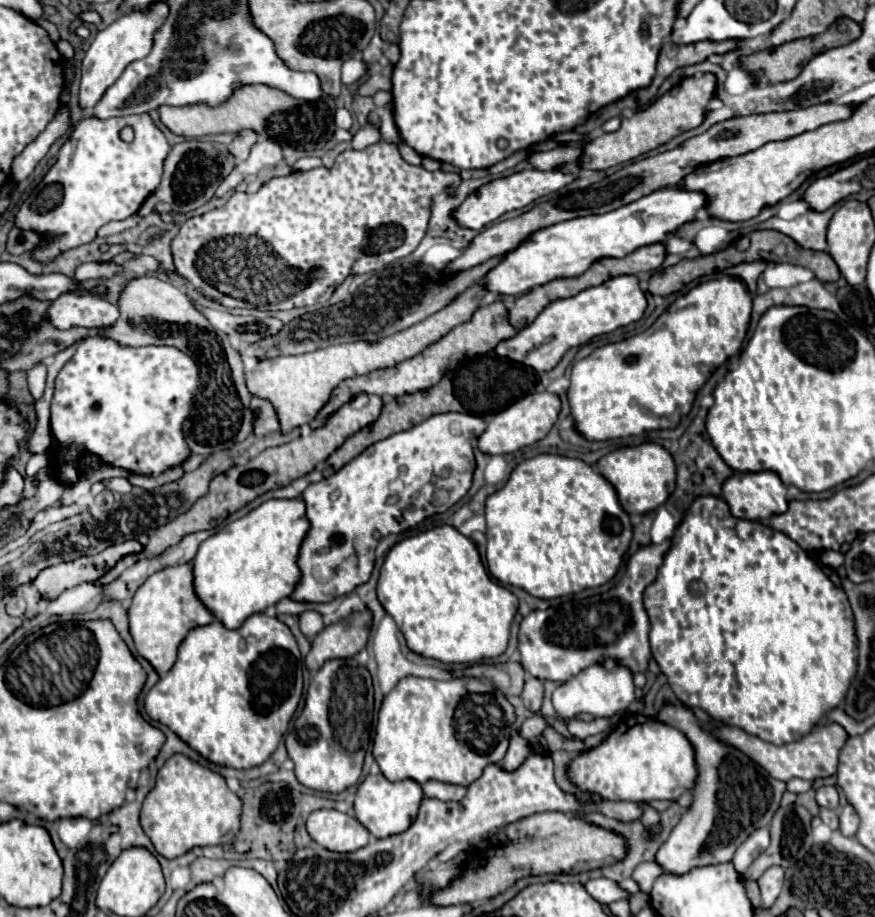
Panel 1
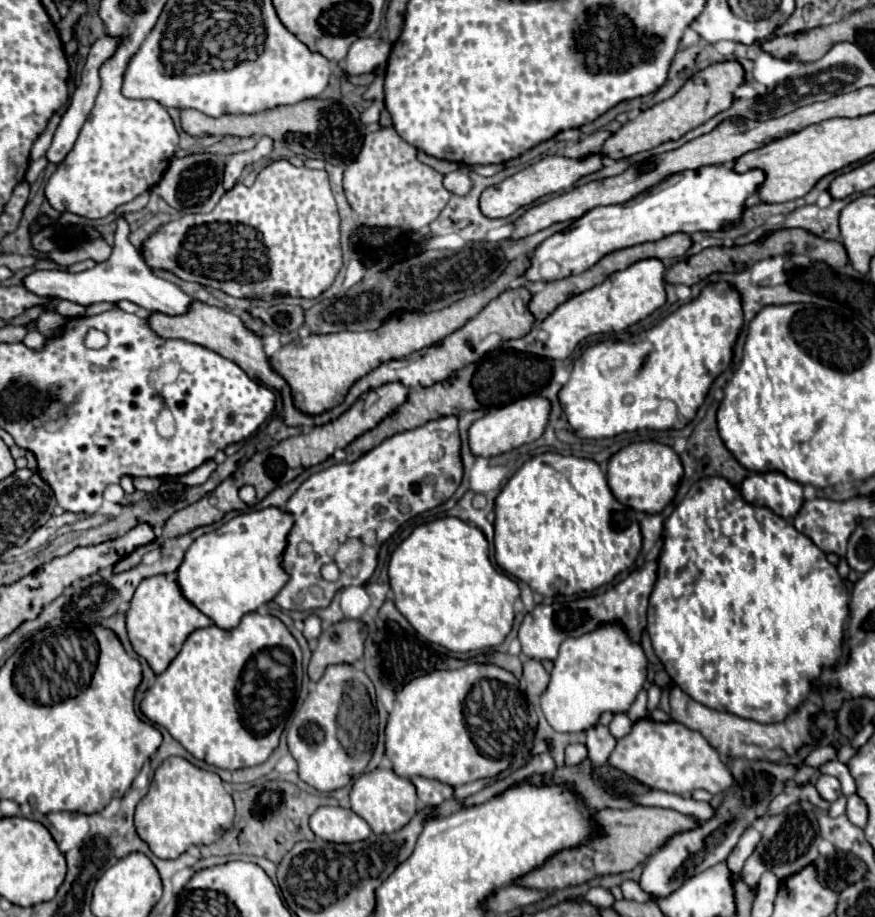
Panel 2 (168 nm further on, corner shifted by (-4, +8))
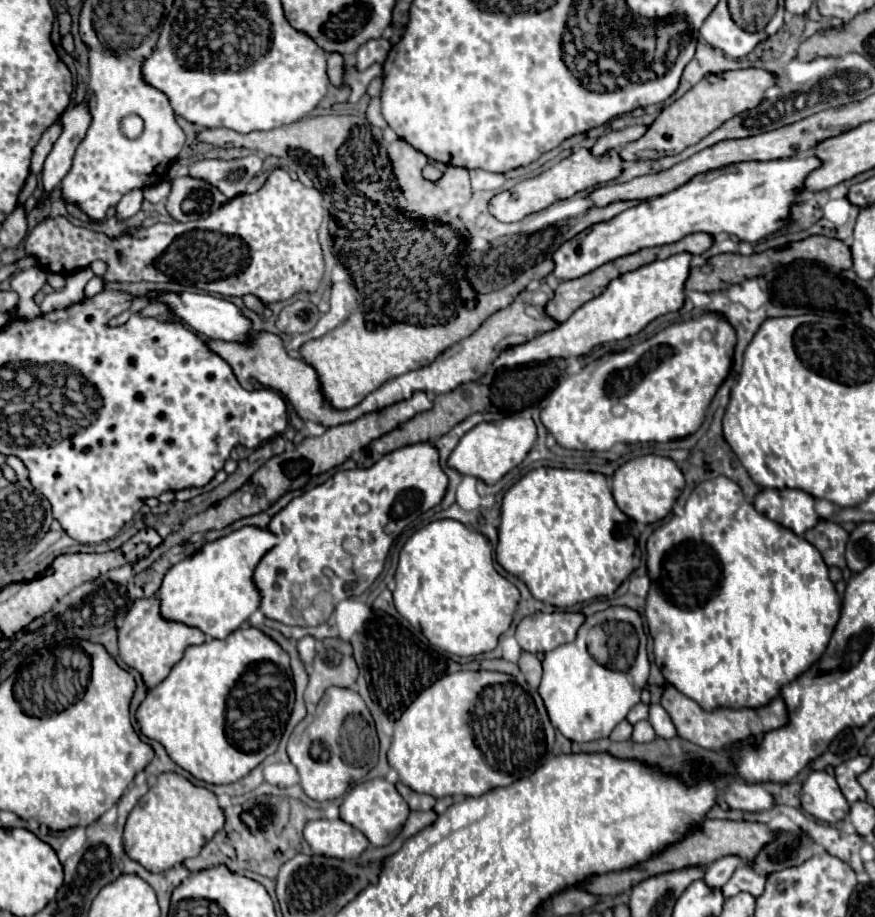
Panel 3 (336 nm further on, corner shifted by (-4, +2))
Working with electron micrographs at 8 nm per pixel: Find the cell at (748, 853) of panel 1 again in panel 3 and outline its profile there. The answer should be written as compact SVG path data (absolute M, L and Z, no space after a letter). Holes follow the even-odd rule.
M726 856L726 858L720 858L718 862L712 862L710 866L706 866L706 872L704 872L704 882L710 886L710 888L722 888L732 872L740 866L740 858L734 858L734 856Z

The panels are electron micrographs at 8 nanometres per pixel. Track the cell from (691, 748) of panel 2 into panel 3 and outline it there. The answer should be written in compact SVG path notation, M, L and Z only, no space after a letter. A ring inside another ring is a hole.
M738 780L732 782L730 788L726 790L726 802L734 810L758 814L774 806L774 796L766 792L760 784L748 784L744 780Z

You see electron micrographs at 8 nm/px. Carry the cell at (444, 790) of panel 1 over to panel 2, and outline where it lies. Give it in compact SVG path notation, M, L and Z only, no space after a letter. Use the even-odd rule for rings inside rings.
M414 776L410 778L412 784L418 790L418 800L424 806L438 806L444 800L454 798L454 788L450 784L444 784L440 780L430 780L430 778L422 778L422 776Z

